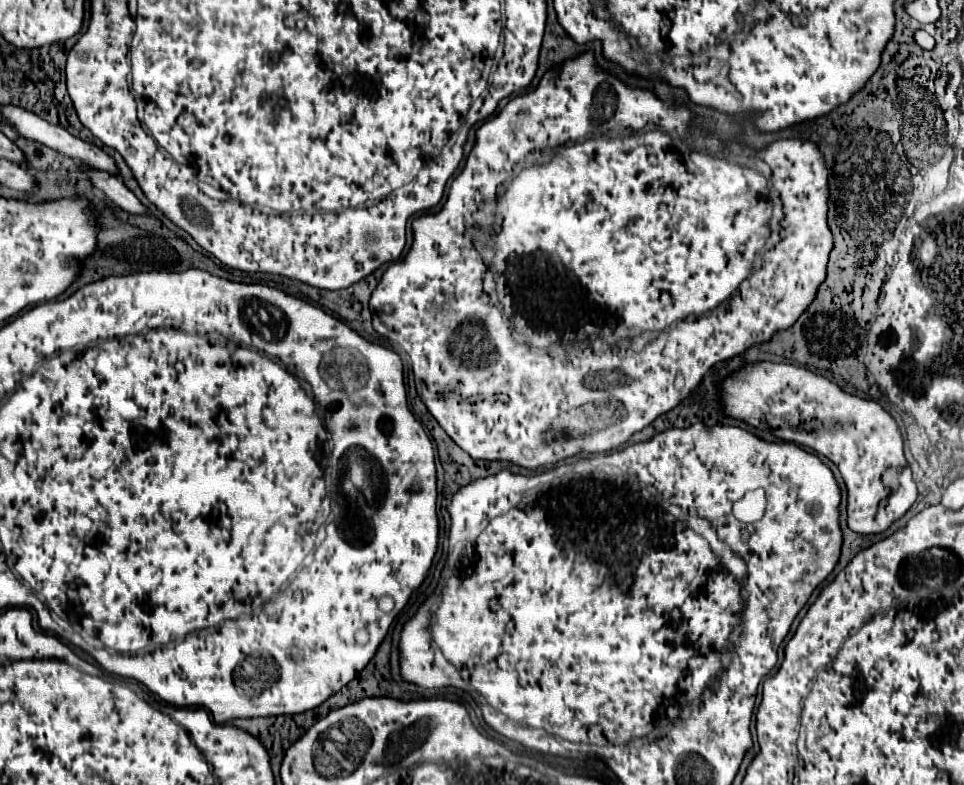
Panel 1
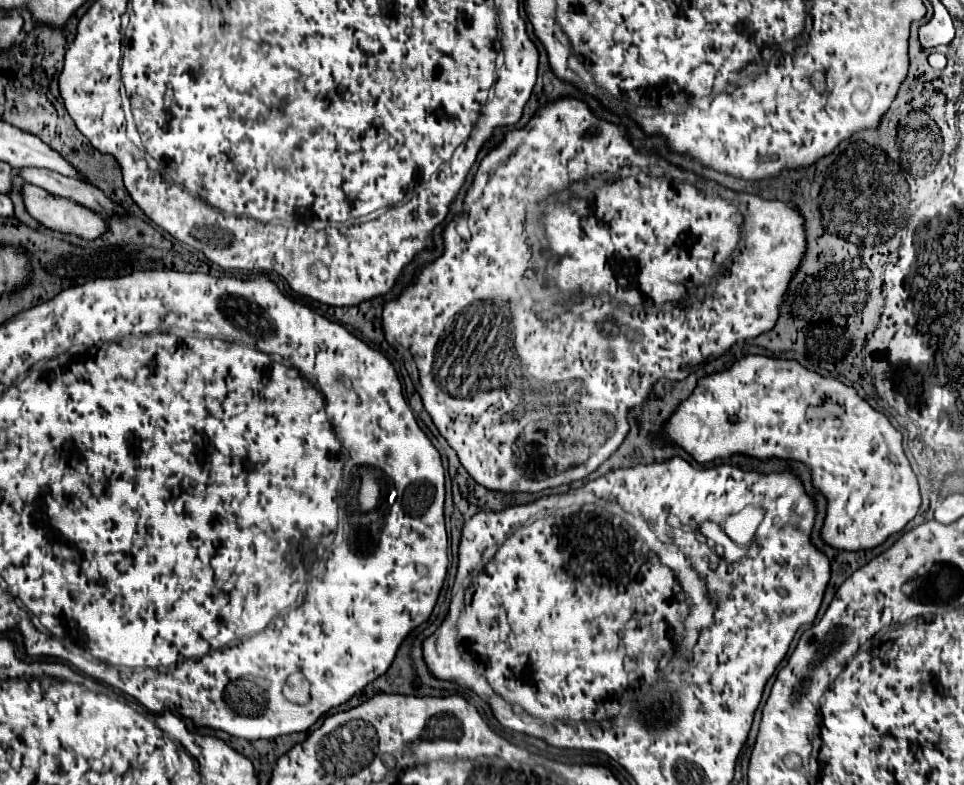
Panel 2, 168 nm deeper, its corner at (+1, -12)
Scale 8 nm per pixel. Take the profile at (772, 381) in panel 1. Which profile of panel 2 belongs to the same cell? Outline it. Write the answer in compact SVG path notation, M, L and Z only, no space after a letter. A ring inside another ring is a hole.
M746 356L730 370L702 378L694 394L672 414L664 436L674 440L700 464L706 464L714 458L728 458L734 452L742 452L760 460L782 458L810 464L814 486L830 500L822 538L834 548L874 548L888 536L902 532L902 528L916 516L920 508L918 482L908 458L904 456L902 434L882 412L876 412L864 398L860 398L854 388L834 378L822 378L798 362L774 360L768 356ZM832 404L836 404L840 410L834 410Z

